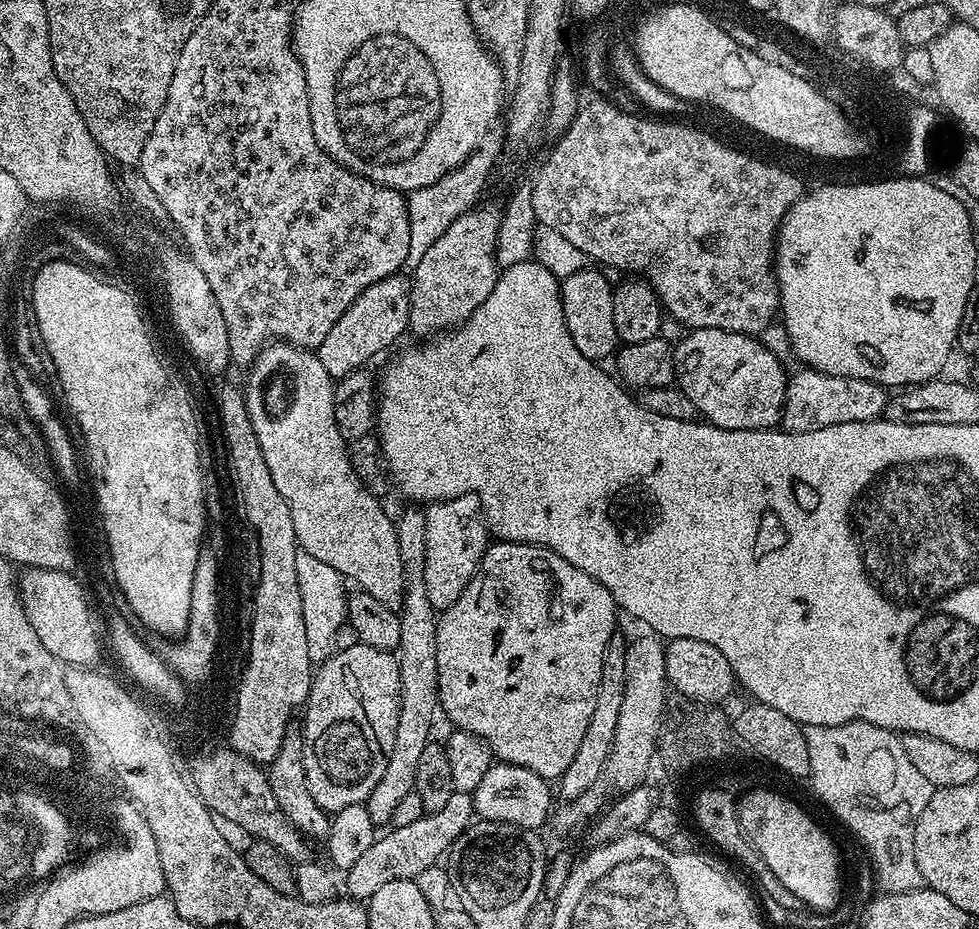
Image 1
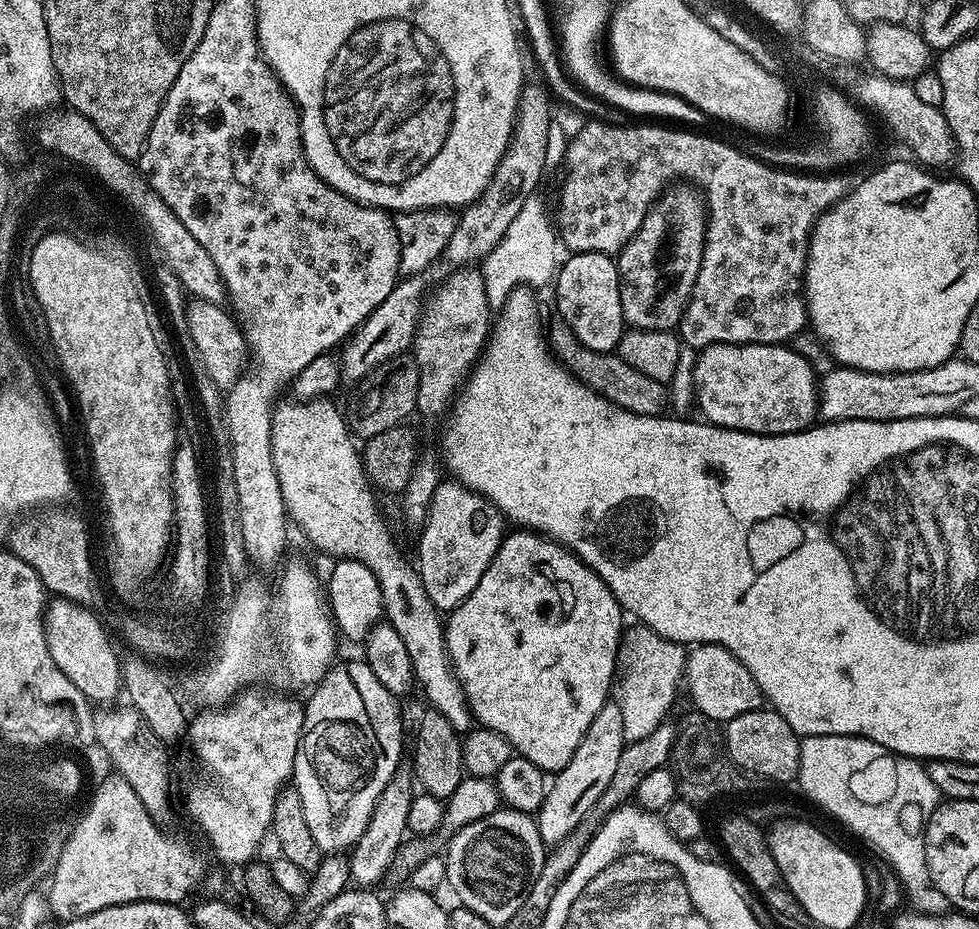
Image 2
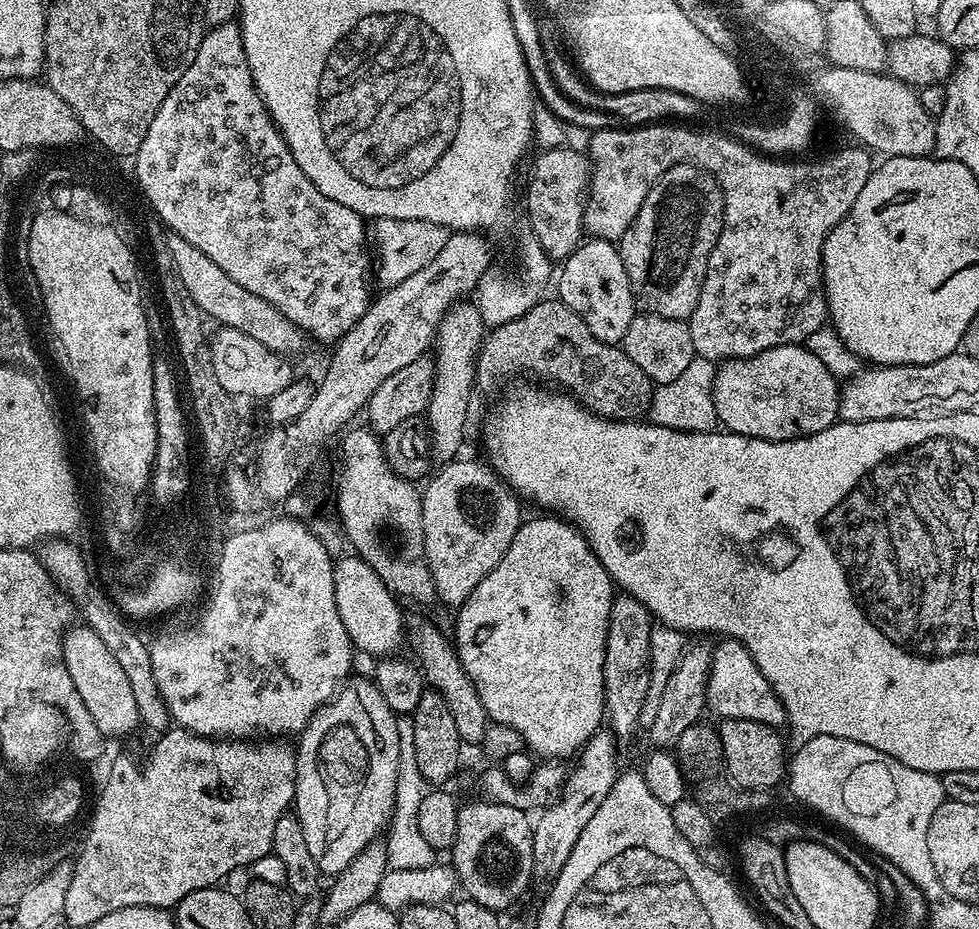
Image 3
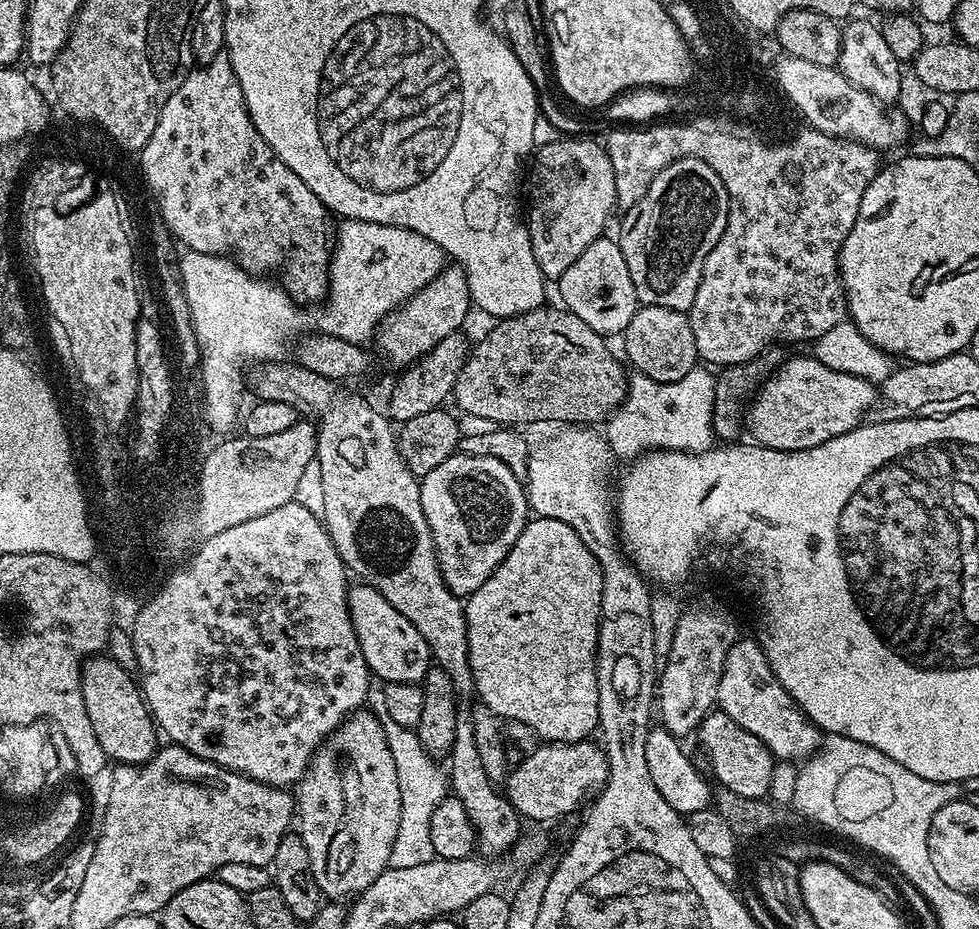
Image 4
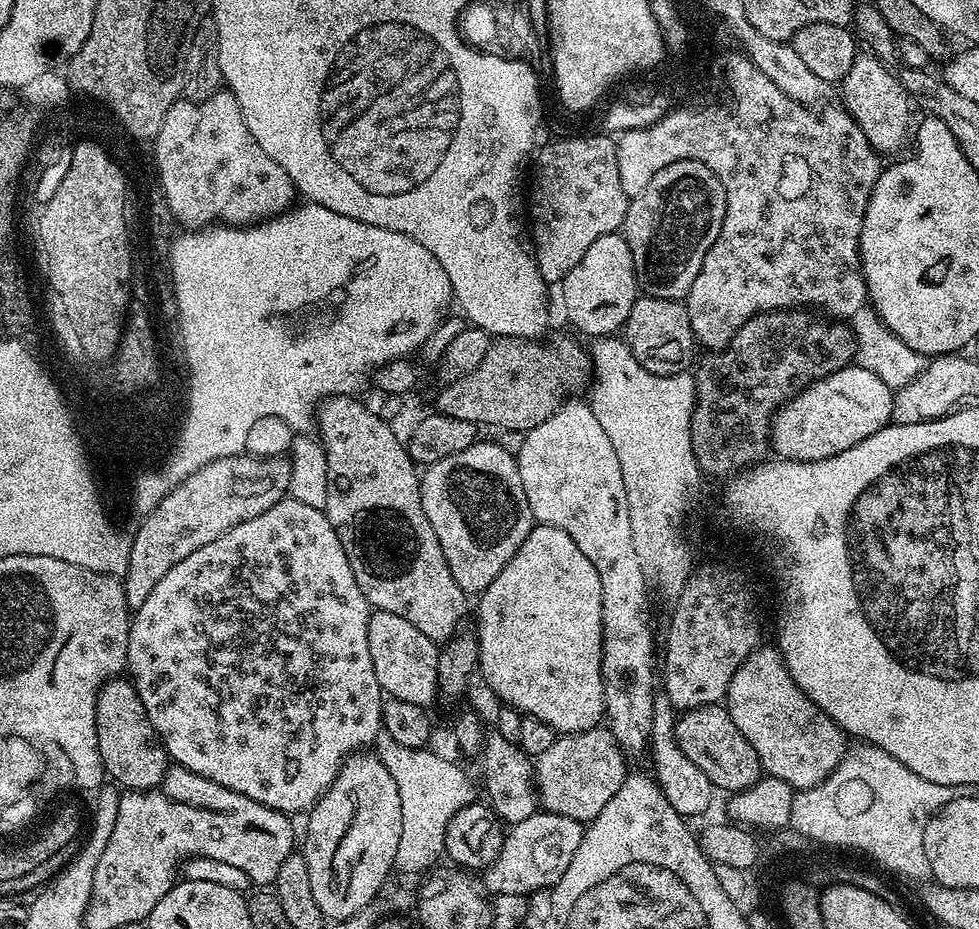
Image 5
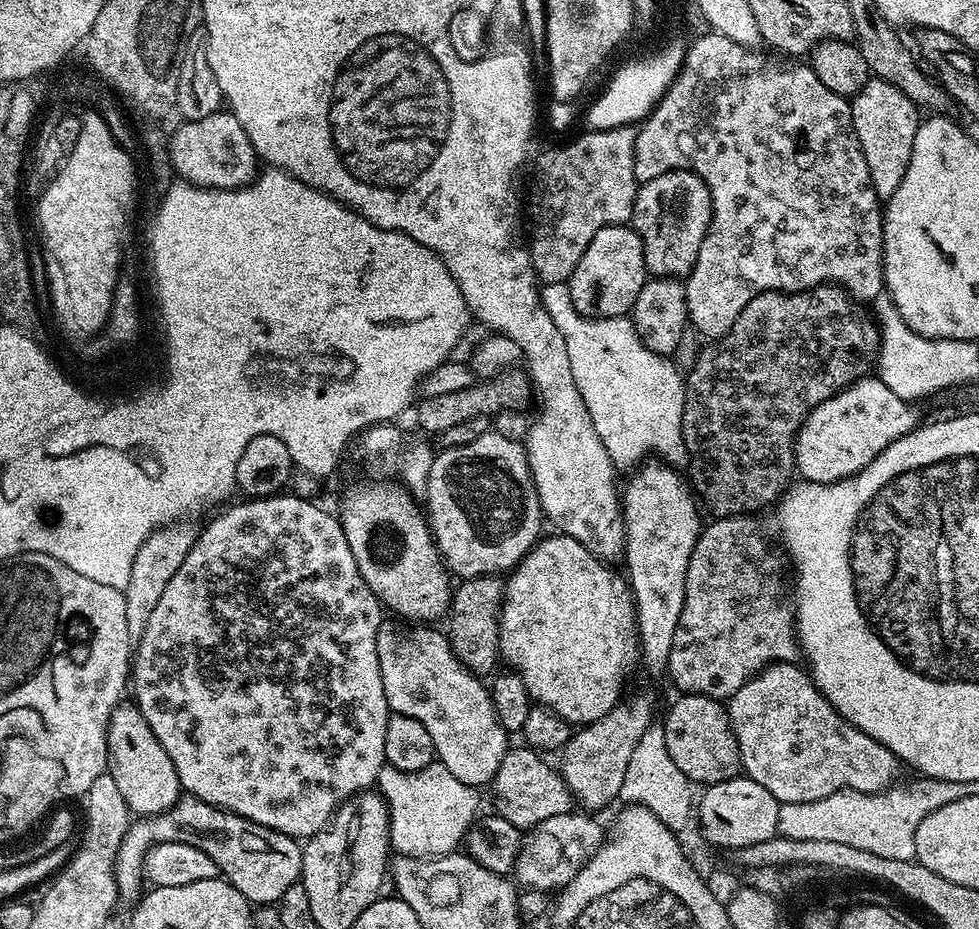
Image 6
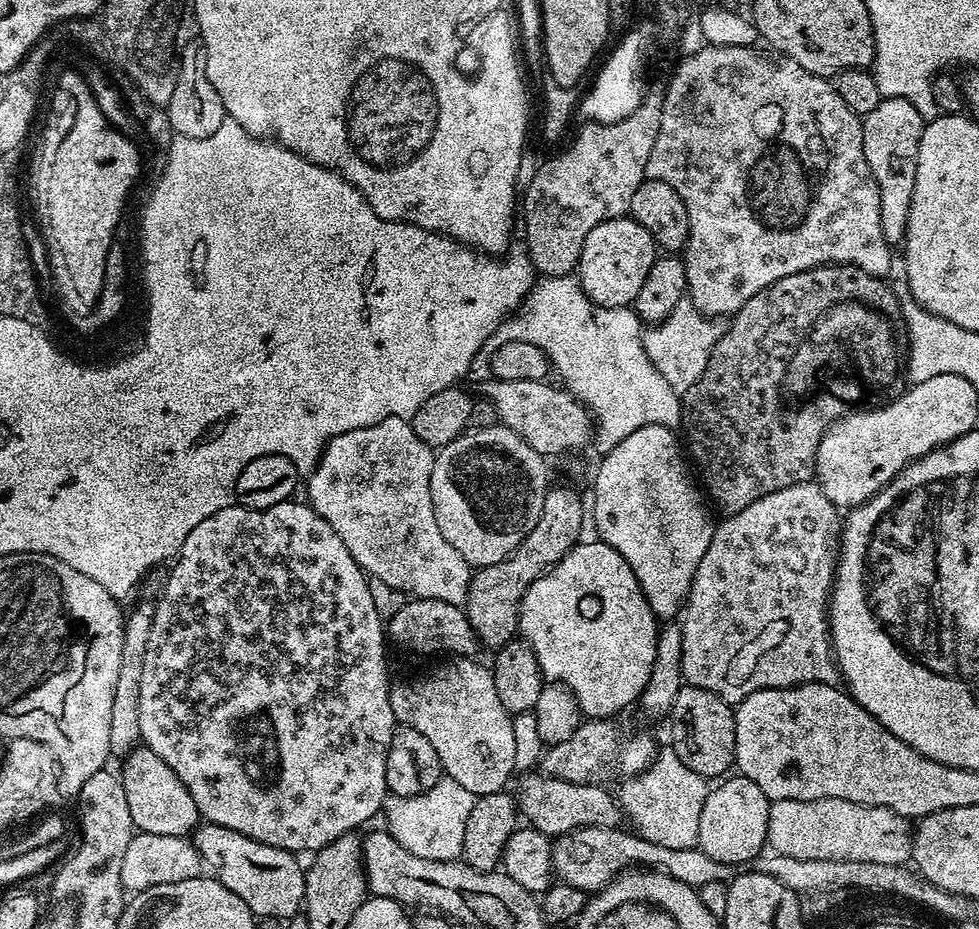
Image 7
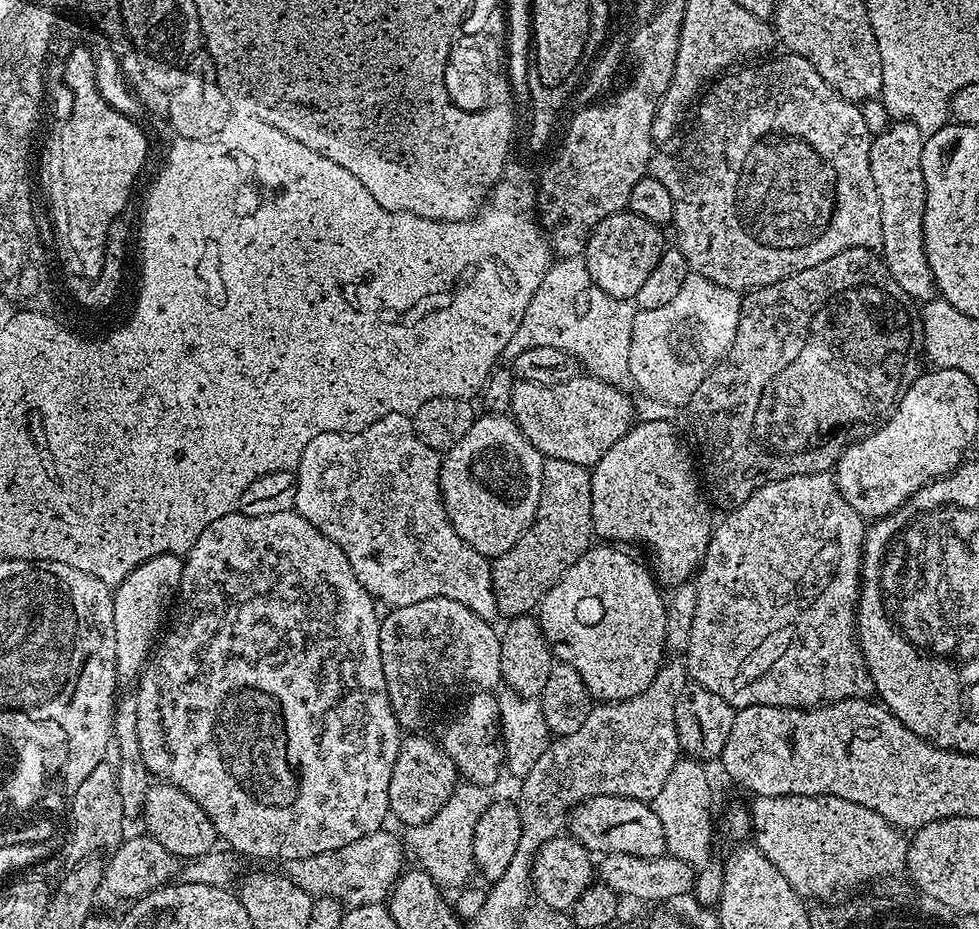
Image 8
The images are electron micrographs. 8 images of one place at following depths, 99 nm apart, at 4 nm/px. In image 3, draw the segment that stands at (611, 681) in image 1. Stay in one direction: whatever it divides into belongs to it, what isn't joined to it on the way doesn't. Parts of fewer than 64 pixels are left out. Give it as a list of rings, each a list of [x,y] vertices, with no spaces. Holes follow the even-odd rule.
[[[601,730],[584,743],[575,757],[576,765],[567,773],[564,789],[553,804],[535,817],[532,837],[534,838],[534,870],[533,877],[537,881],[551,881],[566,866],[566,858],[570,858],[570,850],[574,850],[574,842],[578,842],[582,830],[586,830],[586,822],[594,818],[598,806],[606,802],[606,794],[614,786],[618,775],[616,768],[617,737],[611,731]]]

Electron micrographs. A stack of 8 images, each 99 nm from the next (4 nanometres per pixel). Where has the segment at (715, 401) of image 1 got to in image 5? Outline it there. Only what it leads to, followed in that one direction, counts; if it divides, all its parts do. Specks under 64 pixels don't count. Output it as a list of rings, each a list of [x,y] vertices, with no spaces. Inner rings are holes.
[[[859,366],[839,368],[828,376],[820,376],[809,388],[801,387],[773,416],[771,451],[785,460],[825,460],[834,454],[842,454],[842,450],[850,450],[850,446],[858,446],[858,442],[888,427],[892,420],[893,395],[893,389],[888,388],[878,374],[870,374],[870,370]]]

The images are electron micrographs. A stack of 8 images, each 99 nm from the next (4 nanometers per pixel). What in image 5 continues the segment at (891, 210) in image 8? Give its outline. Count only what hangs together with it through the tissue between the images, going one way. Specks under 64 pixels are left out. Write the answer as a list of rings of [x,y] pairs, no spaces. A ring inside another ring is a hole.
[[[868,50],[861,51],[854,58],[850,74],[842,82],[844,96],[848,99],[846,110],[858,122],[872,149],[881,154],[898,151],[903,146],[904,139],[907,136],[909,139],[908,123],[912,120],[913,104],[901,77],[896,72],[892,73],[884,64],[887,63],[880,56]]]

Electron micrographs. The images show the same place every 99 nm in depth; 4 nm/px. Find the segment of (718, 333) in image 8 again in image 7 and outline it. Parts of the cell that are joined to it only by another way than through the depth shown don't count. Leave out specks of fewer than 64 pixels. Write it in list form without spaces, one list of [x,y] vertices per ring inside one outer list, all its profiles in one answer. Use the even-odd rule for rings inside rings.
[[[685,298],[678,302],[678,306],[674,306],[674,310],[670,310],[665,320],[649,327],[643,333],[644,352],[658,374],[673,389],[687,390],[700,377],[702,370],[706,370],[712,347],[716,345],[718,339],[718,328],[712,324],[715,323],[709,317],[703,316],[692,305],[692,301]]]

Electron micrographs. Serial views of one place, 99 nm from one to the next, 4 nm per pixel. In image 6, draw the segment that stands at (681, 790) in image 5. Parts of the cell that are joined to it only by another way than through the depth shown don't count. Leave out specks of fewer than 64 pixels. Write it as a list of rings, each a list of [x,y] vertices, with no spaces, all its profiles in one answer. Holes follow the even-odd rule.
[[[656,460],[651,462],[654,463],[643,463],[622,488],[623,559],[628,560],[626,580],[636,605],[636,635],[642,668],[644,664],[650,675],[663,677],[674,646],[674,630],[678,630],[678,618],[682,618],[690,554],[701,534],[702,523],[701,509],[685,479],[683,482],[673,467]]]

